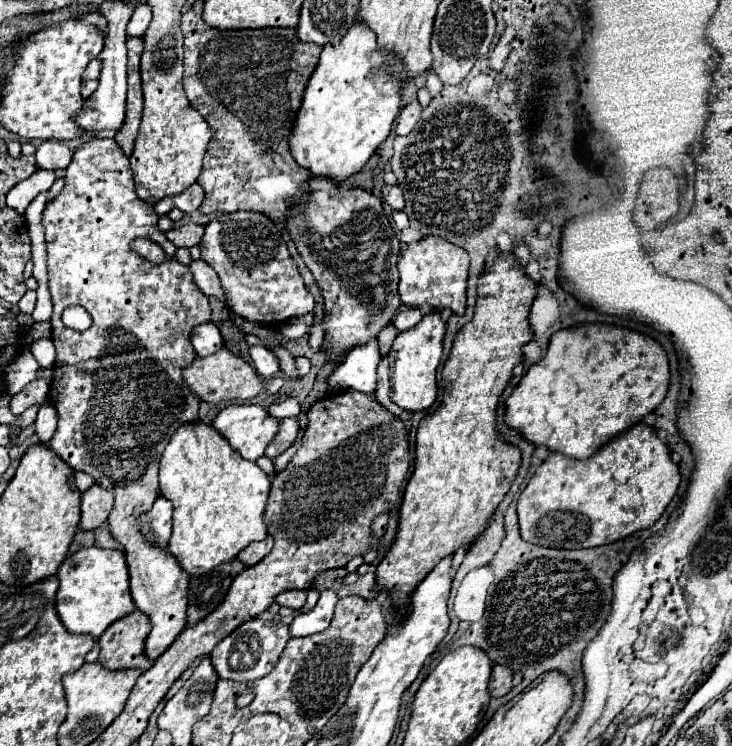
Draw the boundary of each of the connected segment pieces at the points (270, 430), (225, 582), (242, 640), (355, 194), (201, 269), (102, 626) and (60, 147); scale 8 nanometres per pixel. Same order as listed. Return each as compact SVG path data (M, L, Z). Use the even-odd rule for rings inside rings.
M228 405L216 419L214 429L220 431L240 455L256 461L264 455L266 447L274 441L280 421L260 405Z
M234 559L234 561L218 565L210 573L190 579L190 585L188 585L188 625L194 625L204 615L208 615L212 609L218 607L218 603L224 599L224 595L230 587L230 583L244 567L246 565L242 561Z
M250 617L214 647L214 651L210 653L210 661L222 679L250 683L260 677L266 677L272 671L288 639L290 639L290 631L286 623L276 621L276 619Z
M312 177L310 181L310 197L308 203L302 201L288 213L288 233L304 261L304 265L314 275L316 285L324 297L324 313L328 313L326 321L326 339L324 347L328 349L330 359L338 359L344 351L366 343L370 337L376 337L380 329L394 319L398 311L398 253L400 241L394 237L394 229L390 227L382 201L360 187L342 189L328 177Z
M196 259L190 263L190 271L192 271L192 279L196 283L196 287L204 293L204 295L214 295L220 301L224 301L224 293L220 293L220 279L216 277L216 271L202 259Z
M86 547L66 557L58 569L58 595L56 609L58 617L70 633L88 633L100 637L114 621L136 611L130 597L130 575L126 565L126 555L122 551Z
M46 141L40 143L36 149L36 167L38 169L58 169L66 167L72 159L72 151L66 143L60 141Z

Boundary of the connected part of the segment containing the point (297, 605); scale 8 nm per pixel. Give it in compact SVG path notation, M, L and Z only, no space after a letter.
M290 589L290 591L284 591L284 593L280 593L276 597L276 603L300 611L304 607L304 603L306 603L306 589Z

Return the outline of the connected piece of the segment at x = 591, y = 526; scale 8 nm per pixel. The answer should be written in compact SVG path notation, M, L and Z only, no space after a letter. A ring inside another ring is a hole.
M636 423L612 441L602 445L588 459L572 459L562 453L550 457L534 471L526 489L518 497L518 523L522 539L554 549L584 549L614 543L634 531L652 527L666 505L672 501L680 485L678 465L670 457L668 445L658 437L656 429L646 423Z

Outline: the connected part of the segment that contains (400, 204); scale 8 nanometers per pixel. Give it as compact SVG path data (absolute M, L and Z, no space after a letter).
M384 185L382 195L384 195L384 201L386 201L394 211L402 211L402 209L404 209L404 197L402 197L402 191L400 191L398 185Z

